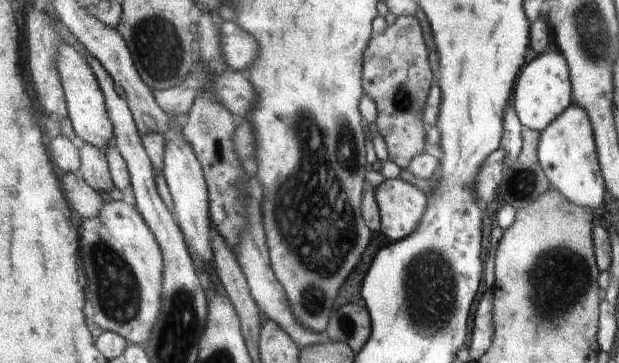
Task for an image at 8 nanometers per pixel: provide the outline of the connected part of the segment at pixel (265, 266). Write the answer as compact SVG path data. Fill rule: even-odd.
M257 175L251 178L251 185L247 185L247 189L249 191L247 194L247 203L249 203L249 213L251 213L250 228L247 229L246 235L243 236L243 245L242 248L239 249L239 253L237 253L236 260L239 263L239 267L241 267L241 271L243 271L243 275L245 275L251 297L255 300L258 309L267 315L266 319L278 322L279 325L290 334L290 337L299 347L305 347L305 345L309 347L309 345L321 343L325 341L327 337L315 333L315 331L305 329L305 327L297 321L297 317L295 317L293 311L291 311L291 305L289 305L289 301L287 301L287 295L285 295L283 286L277 281L274 271L272 270L260 207L260 201L264 198L264 190L261 181L257 179Z

